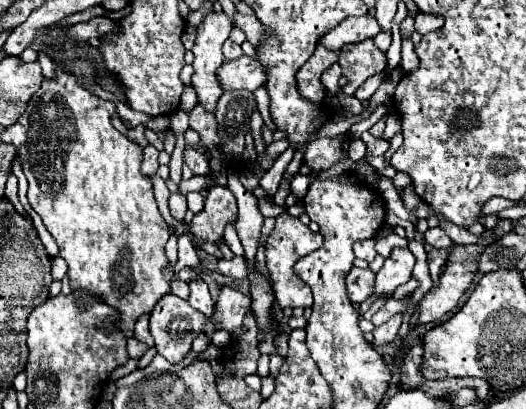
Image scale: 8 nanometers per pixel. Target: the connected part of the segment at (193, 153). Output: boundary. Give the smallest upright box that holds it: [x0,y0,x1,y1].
[185,147,209,176]

